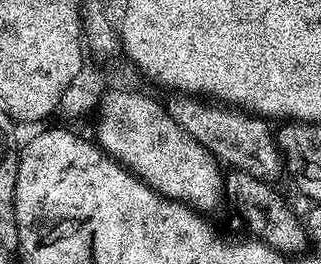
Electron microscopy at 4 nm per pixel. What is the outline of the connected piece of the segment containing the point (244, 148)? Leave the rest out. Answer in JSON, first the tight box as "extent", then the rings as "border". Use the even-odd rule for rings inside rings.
{"extent":[168,98,284,182],"border":[[[174,98],[174,101],[169,101],[168,107],[175,122],[181,124],[188,134],[192,134],[192,138],[196,138],[200,146],[214,153],[223,165],[230,164],[226,166],[239,172],[247,172],[257,180],[267,182],[273,181],[273,176],[283,175],[284,161],[282,153],[278,151],[275,129],[270,129],[271,125],[263,117],[248,114],[246,119],[242,120],[247,113],[241,110],[223,110],[194,98]]]}

